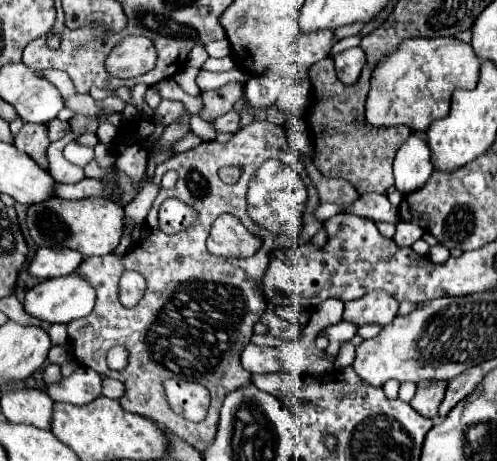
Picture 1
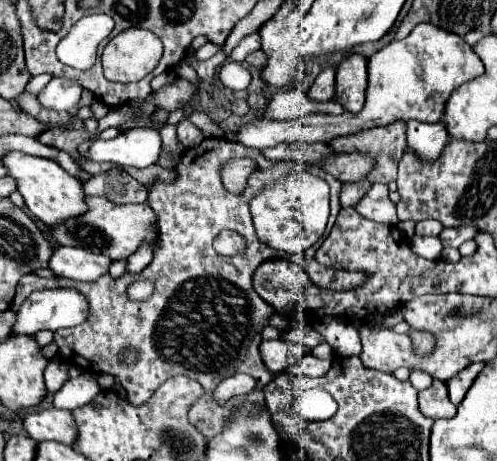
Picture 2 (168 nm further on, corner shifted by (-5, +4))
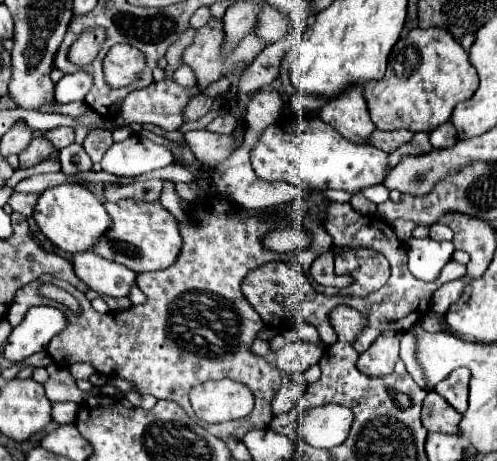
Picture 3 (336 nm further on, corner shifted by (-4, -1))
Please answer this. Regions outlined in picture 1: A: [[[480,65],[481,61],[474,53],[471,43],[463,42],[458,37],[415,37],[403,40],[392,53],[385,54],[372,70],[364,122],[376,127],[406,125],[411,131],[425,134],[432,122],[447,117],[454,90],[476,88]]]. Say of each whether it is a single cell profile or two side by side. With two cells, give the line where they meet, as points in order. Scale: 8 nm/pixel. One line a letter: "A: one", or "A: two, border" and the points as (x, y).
A: one

